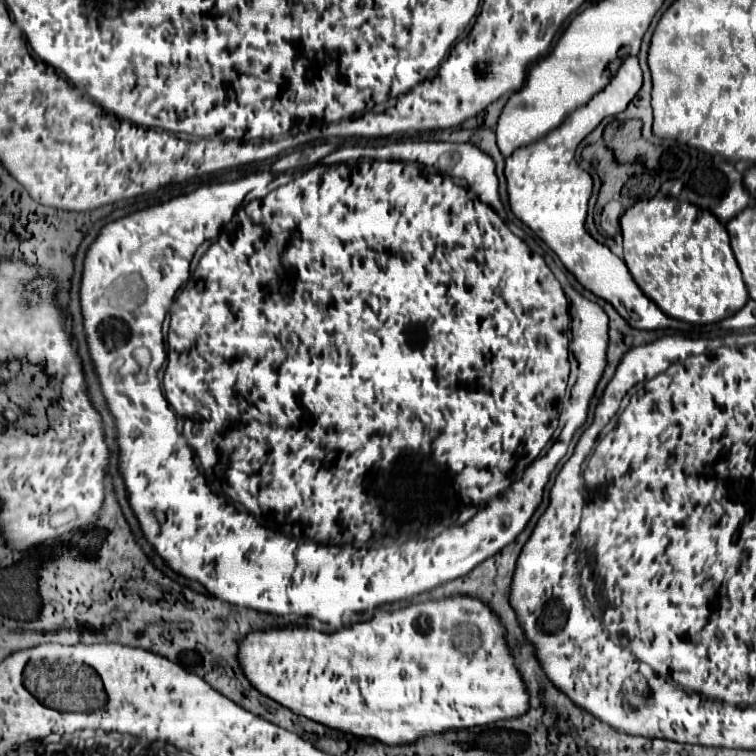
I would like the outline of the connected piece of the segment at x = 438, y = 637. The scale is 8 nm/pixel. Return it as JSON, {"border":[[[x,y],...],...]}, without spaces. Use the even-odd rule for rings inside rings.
{"border":[[[451,597],[417,603],[391,613],[377,613],[367,623],[331,635],[311,629],[271,629],[269,633],[251,633],[239,645],[239,661],[249,681],[257,685],[263,695],[273,697],[295,713],[331,729],[353,733],[357,737],[373,737],[387,745],[399,745],[429,733],[475,727],[475,723],[487,725],[525,713],[529,695],[515,665],[509,665],[511,657],[505,649],[507,645],[497,617],[493,617],[479,599]],[[455,627],[459,627],[459,631],[455,631],[457,645],[477,645],[477,639],[481,639],[481,643],[471,651],[461,651],[453,643]]]}

